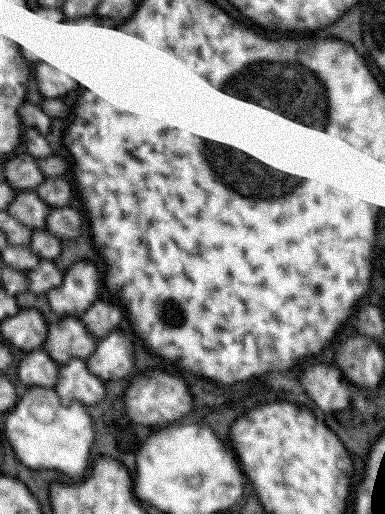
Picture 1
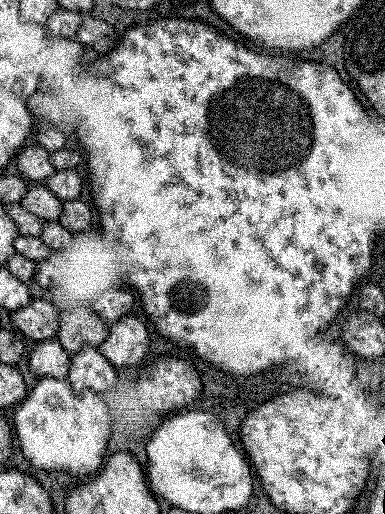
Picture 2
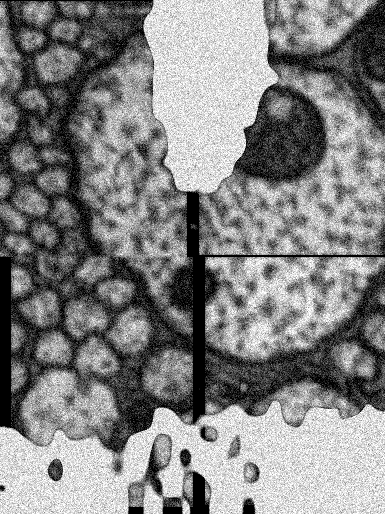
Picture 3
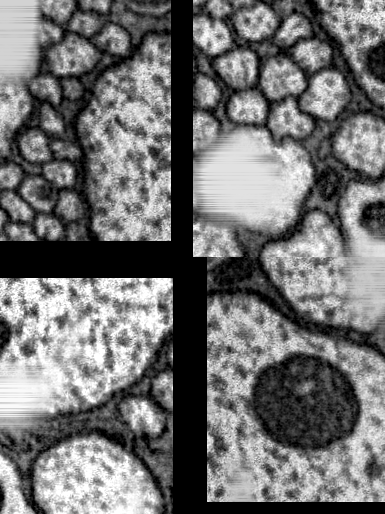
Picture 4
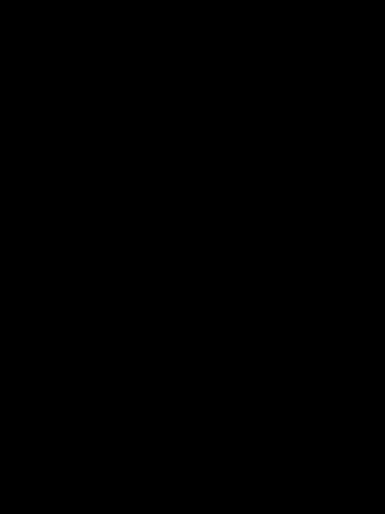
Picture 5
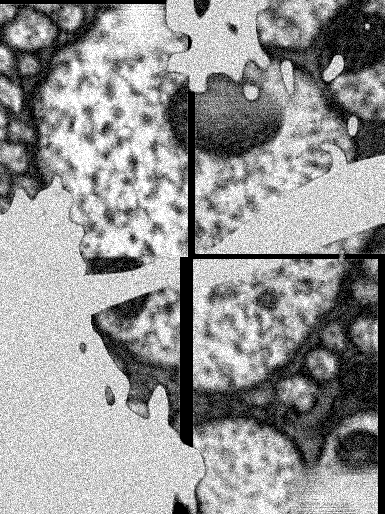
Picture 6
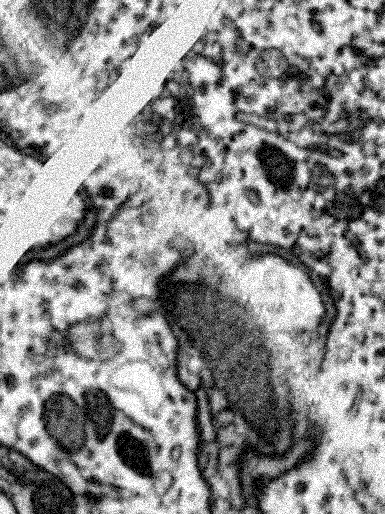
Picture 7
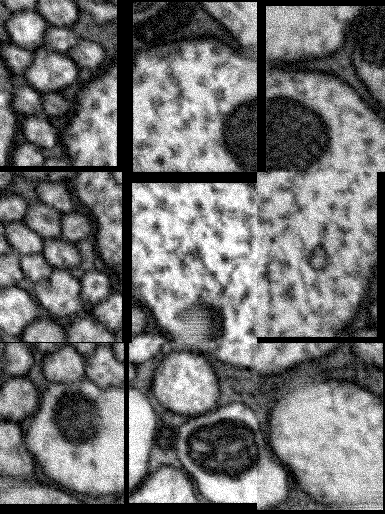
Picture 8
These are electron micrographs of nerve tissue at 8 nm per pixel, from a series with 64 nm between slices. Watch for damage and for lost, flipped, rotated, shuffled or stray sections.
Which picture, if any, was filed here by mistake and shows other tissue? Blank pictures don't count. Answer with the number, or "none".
7

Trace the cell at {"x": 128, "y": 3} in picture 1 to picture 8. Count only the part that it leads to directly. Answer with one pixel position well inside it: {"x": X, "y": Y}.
{"x": 89, "y": 55}

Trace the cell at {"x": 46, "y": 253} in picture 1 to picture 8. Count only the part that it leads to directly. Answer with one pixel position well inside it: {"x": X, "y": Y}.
{"x": 65, "y": 255}

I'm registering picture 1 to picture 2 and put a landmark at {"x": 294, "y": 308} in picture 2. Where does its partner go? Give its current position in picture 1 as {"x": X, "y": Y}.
{"x": 292, "y": 335}

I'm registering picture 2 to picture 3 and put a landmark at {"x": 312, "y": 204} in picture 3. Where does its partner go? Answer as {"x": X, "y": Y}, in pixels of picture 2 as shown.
{"x": 301, "y": 200}

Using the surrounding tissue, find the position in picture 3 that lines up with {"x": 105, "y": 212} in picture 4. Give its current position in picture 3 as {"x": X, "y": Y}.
{"x": 99, "y": 218}

